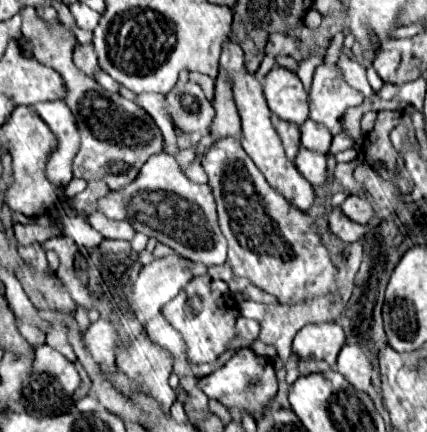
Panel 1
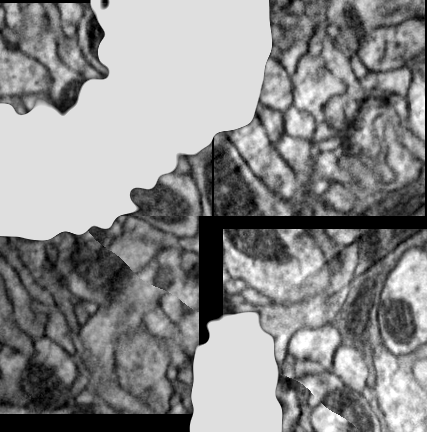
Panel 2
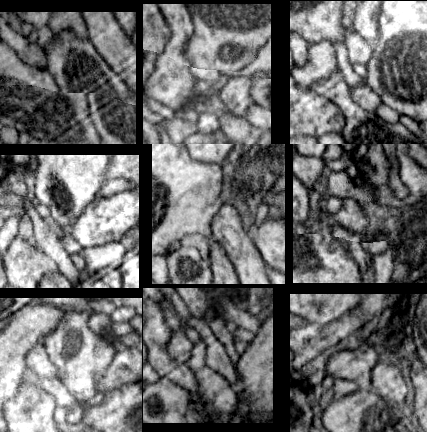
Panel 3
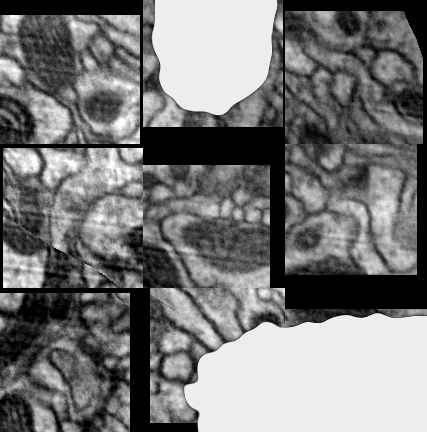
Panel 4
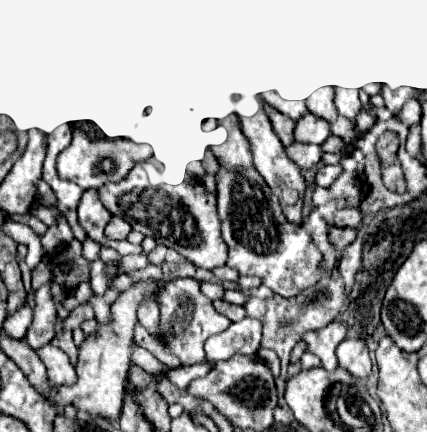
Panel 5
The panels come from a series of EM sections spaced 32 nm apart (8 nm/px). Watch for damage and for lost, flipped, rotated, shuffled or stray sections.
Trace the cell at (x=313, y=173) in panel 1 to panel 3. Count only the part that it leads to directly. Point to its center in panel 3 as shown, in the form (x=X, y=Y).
(x=308, y=171)

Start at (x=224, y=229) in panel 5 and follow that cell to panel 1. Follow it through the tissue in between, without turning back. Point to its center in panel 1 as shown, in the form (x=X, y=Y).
(x=274, y=246)

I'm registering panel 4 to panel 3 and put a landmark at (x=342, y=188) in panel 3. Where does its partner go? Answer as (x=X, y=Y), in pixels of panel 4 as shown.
(x=112, y=343)

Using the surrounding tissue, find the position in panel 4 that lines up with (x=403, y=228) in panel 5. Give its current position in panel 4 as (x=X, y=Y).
(x=39, y=320)

